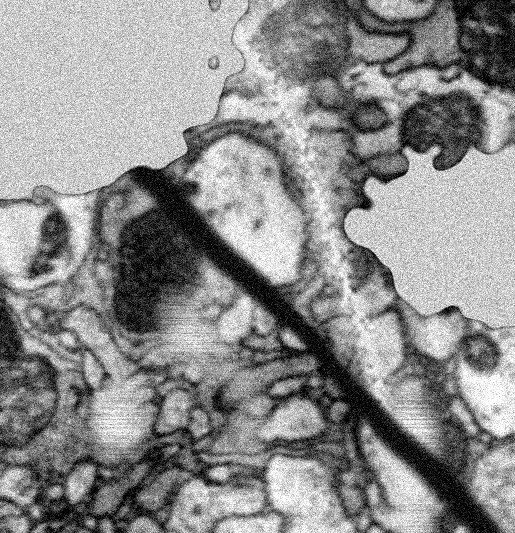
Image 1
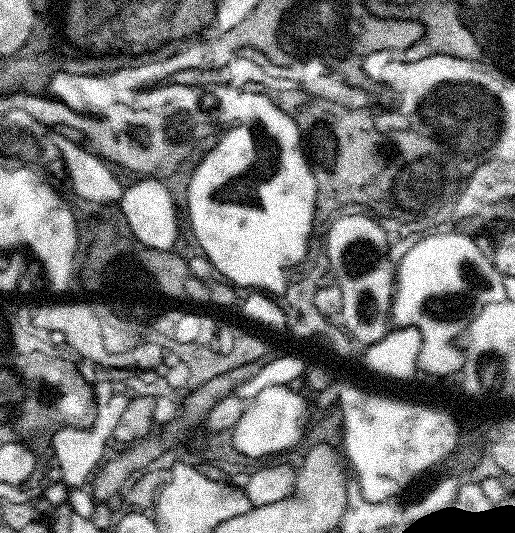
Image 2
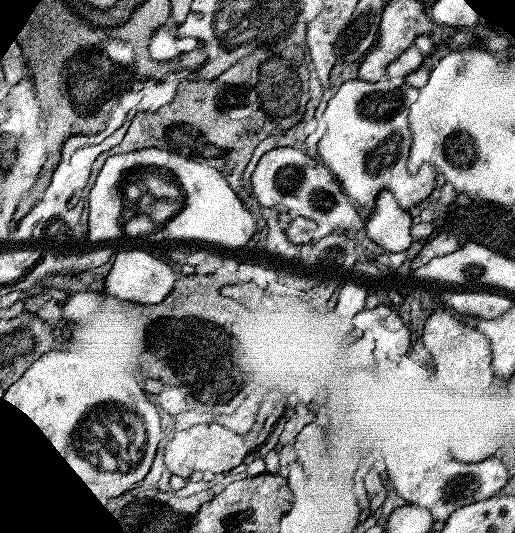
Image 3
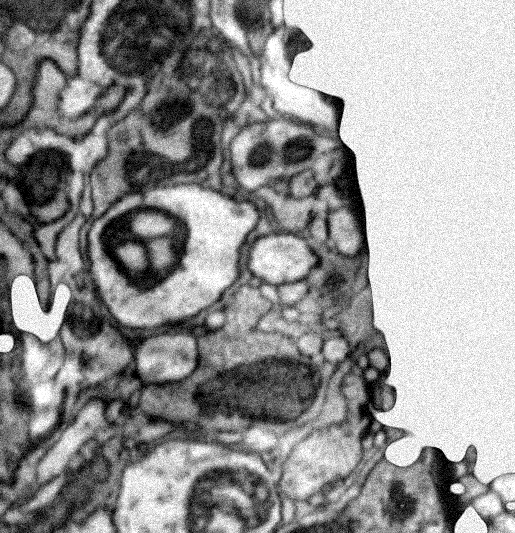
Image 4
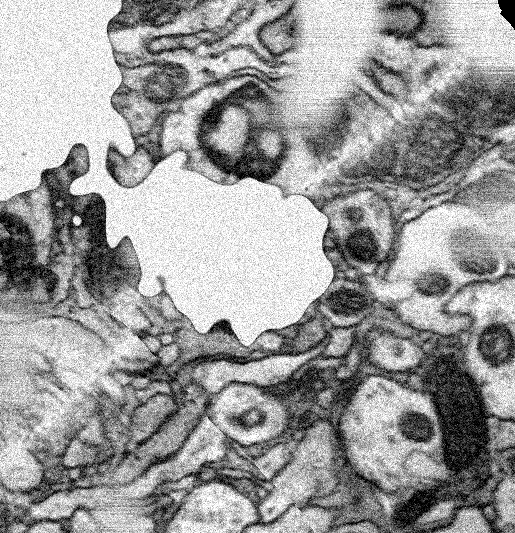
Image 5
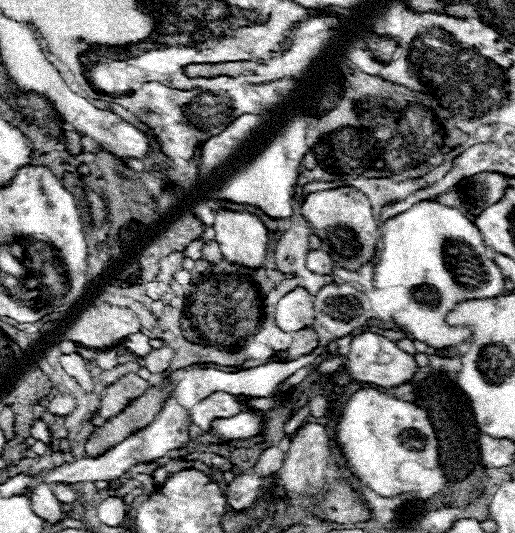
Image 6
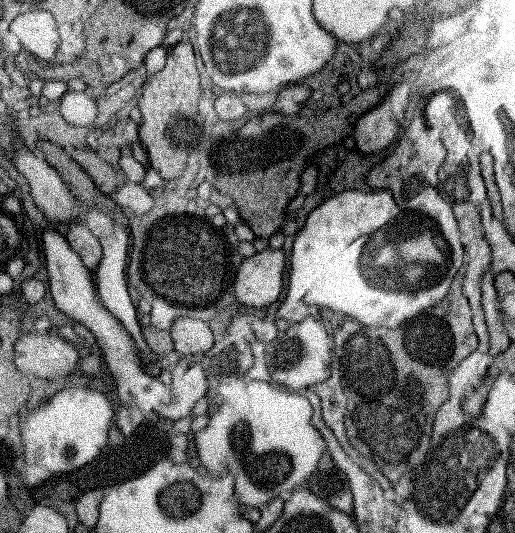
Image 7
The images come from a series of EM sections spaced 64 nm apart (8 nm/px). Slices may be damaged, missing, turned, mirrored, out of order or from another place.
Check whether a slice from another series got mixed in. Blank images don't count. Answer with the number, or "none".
none

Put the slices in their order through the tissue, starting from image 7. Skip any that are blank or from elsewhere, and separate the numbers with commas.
7, 6, 5, 4, 3, 2, 1

